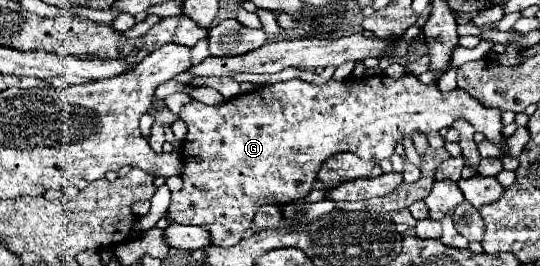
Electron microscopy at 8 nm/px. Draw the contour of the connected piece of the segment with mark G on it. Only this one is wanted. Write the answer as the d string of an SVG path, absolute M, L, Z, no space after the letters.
M405 73L403 77L399 79L393 79L389 75L367 75L367 77L359 77L359 79L345 79L345 81L327 81L323 85L315 85L315 83L307 83L307 81L301 81L301 79L291 79L291 81L283 81L283 83L275 83L275 85L261 85L261 87L255 87L255 91L251 93L241 93L229 101L225 101L223 105L219 107L209 107L205 103L199 103L199 101L193 101L191 105L187 105L181 113L179 113L179 119L183 119L187 123L187 137L183 141L183 153L181 153L181 159L185 163L185 169L183 169L183 189L177 191L177 193L171 193L171 205L169 205L169 217L175 221L175 223L181 223L181 225L199 225L203 229L207 229L213 237L213 245L219 245L219 247L233 247L237 245L245 231L251 227L251 221L255 217L255 211L257 211L257 205L285 205L289 201L295 201L295 199L301 199L305 197L311 187L313 187L313 181L317 179L317 171L321 167L321 163L335 155L335 153L341 153L341 151L351 151L351 153L357 153L361 159L369 161L369 163L379 163L383 159L391 159L391 155L395 153L395 145L397 143L403 143L403 139L413 139L413 135L417 133L423 133L423 135L429 135L429 133L439 133L441 129L445 127L451 127L453 121L457 119L465 119L473 125L475 131L481 131L485 135L487 141L491 141L493 145L497 145L501 149L503 155L507 155L507 137L501 133L503 129L503 123L501 123L501 111L499 109L493 109L493 107L485 107L481 105L481 101L473 95L469 95L465 89L461 87L455 87L453 91L449 93L443 93L435 83L431 85L425 85L419 81L417 75L413 73Z

